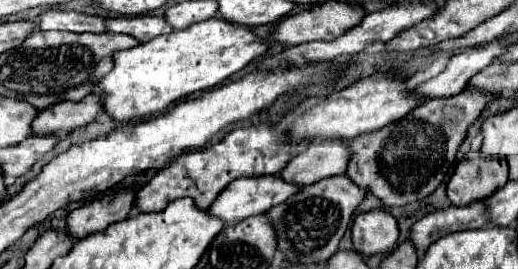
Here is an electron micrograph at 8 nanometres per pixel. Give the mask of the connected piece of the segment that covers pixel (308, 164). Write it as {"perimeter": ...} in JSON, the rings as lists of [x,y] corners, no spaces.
{"perimeter":[[[313,142],[303,152],[293,156],[279,176],[287,182],[295,182],[297,186],[307,186],[329,176],[345,174],[349,158],[351,152],[347,142]]]}

